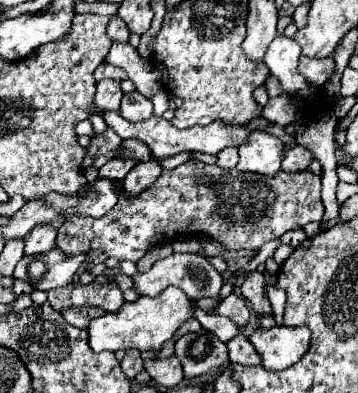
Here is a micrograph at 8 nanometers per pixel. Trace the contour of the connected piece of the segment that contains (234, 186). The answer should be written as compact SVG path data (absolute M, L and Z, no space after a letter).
M189 160L163 172L151 188L135 198L127 198L121 192L115 210L109 210L103 218L67 218L59 228L57 248L65 254L101 250L121 262L137 262L153 244L207 232L221 242L225 250L237 252L243 248L261 248L265 242L275 240L289 230L297 230L307 222L319 222L321 216L321 178L311 172L263 176Z

